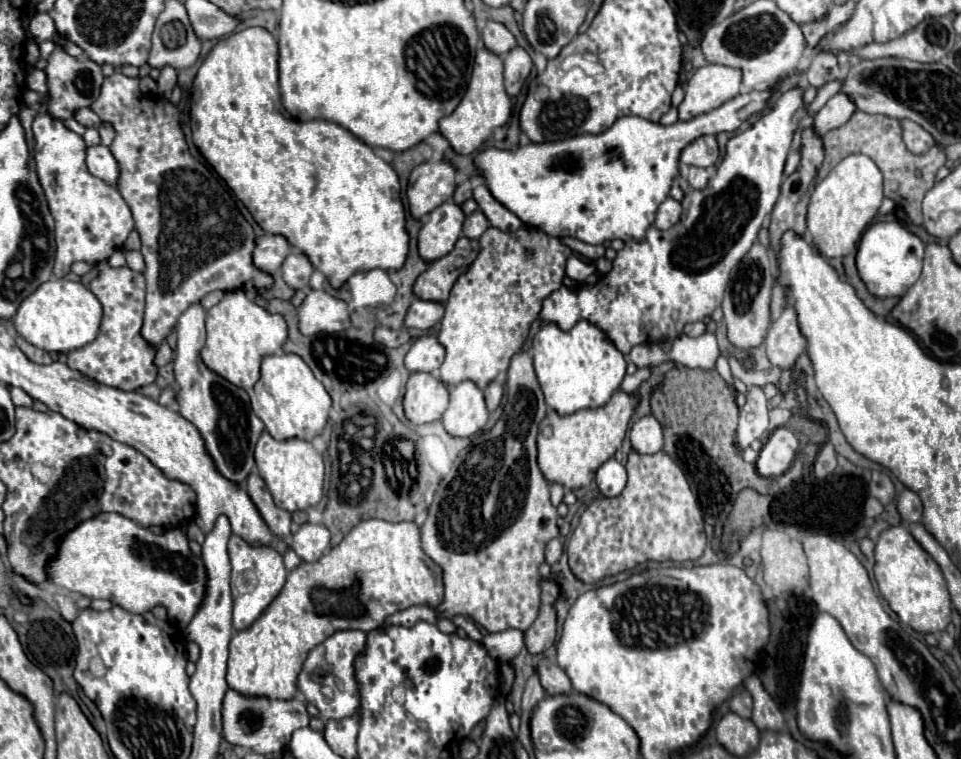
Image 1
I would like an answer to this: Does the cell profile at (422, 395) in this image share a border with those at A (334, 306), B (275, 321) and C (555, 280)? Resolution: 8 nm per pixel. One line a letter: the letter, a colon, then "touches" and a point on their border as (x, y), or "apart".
A: apart
B: apart
C: touches (442, 380)

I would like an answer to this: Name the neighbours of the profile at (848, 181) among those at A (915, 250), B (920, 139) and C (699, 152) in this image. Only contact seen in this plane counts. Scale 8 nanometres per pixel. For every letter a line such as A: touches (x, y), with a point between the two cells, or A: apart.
A: touches (862, 235)
B: apart
C: apart

